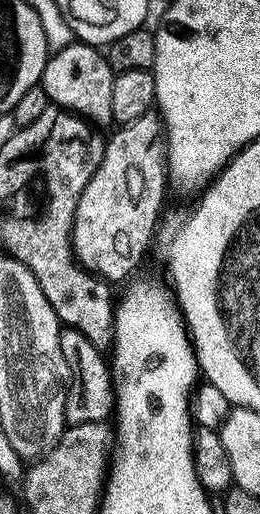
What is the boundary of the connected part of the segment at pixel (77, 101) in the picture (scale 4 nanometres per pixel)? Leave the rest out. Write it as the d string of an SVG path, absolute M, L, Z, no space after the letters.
M72 42L67 48L58 49L48 59L43 71L41 87L54 107L82 116L96 129L104 130L103 128L112 127L115 124L113 82L116 75L106 55L98 47L82 42Z

